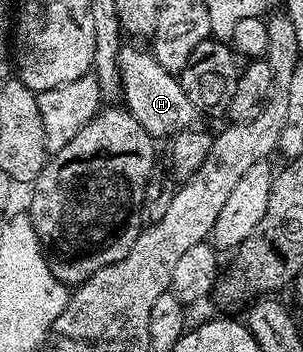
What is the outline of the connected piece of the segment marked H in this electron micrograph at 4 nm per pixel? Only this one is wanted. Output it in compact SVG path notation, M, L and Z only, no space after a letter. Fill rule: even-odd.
M122 44L118 48L118 71L122 76L120 94L123 99L126 97L125 109L130 111L140 128L144 128L144 132L148 132L155 140L191 129L195 125L196 111L192 100L184 96L181 81L164 68L160 68L149 49L141 50L138 47L141 45L132 45L136 46Z

